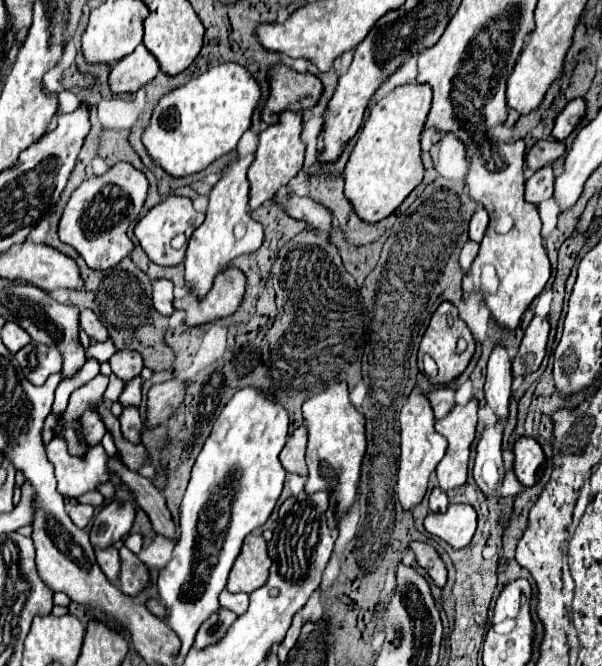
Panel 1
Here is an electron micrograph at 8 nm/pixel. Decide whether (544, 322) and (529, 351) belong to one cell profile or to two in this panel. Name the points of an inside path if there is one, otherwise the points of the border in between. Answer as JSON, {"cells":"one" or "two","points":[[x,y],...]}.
{"cells":"one","points":[[531,348]]}

